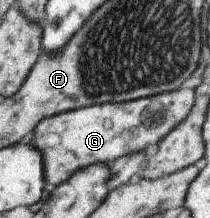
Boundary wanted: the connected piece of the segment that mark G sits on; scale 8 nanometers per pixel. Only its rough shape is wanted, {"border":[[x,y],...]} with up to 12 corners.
{"border":[[194,88],[68,110],[25,141],[44,184],[151,152]]}

